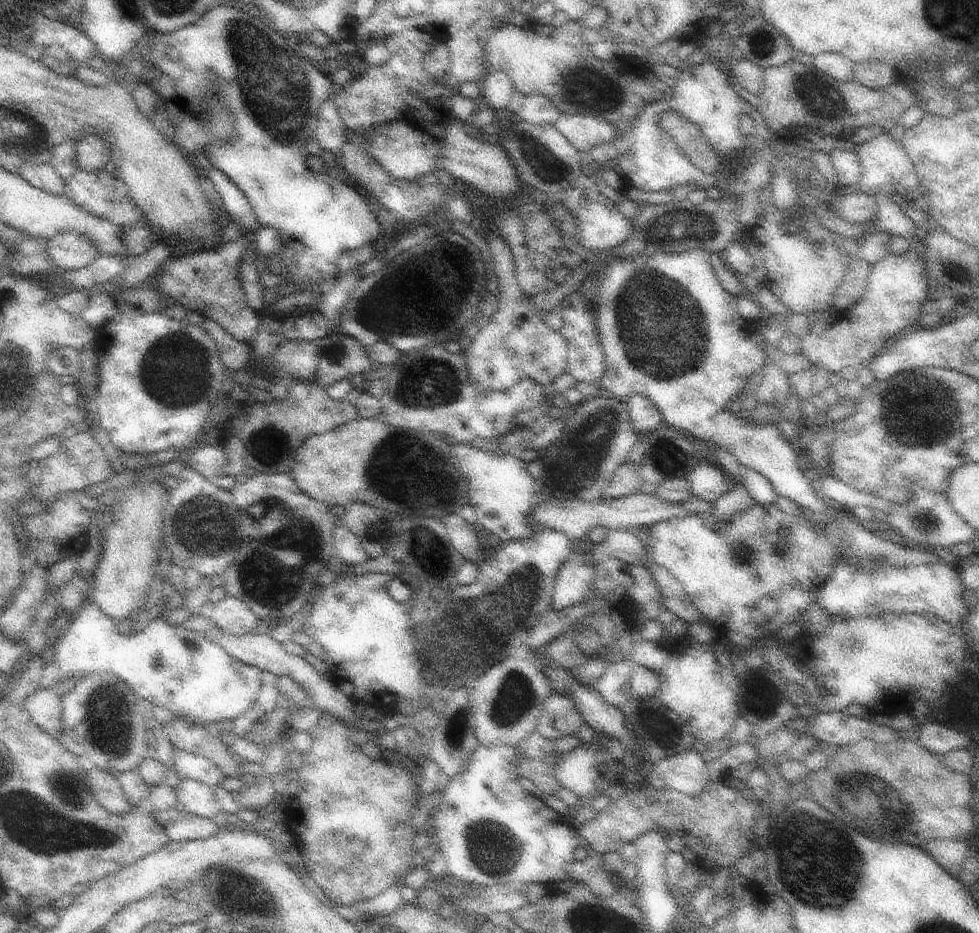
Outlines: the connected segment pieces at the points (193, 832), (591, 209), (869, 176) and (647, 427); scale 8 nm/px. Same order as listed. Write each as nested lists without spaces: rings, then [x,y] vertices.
[[[177,804],[173,810],[161,812],[149,808],[153,820],[167,832],[169,842],[193,842],[193,840],[205,840],[209,836],[215,836],[221,828],[215,826],[211,820],[205,820],[201,816],[195,816],[183,808],[183,804]]]
[[[581,176],[571,188],[565,190],[565,198],[561,200],[561,204],[565,204],[569,208],[569,212],[573,212],[573,216],[577,216],[579,220],[579,240],[577,244],[583,246],[585,250],[591,252],[603,252],[607,248],[619,248],[625,242],[631,240],[631,236],[637,232],[635,230],[635,222],[631,218],[625,218],[619,208],[615,208],[615,202],[607,200],[603,194],[597,192],[597,180],[591,176]]]
[[[881,132],[879,136],[875,136],[873,140],[861,144],[861,146],[855,146],[855,154],[859,158],[859,168],[861,168],[861,176],[859,176],[859,182],[855,186],[857,192],[863,192],[867,196],[875,196],[875,184],[883,182],[883,184],[901,184],[909,194],[919,194],[921,192],[921,182],[919,182],[919,176],[911,164],[911,158],[905,154],[903,146],[901,146],[901,140],[895,140],[889,132]]]
[[[631,394],[625,400],[627,408],[629,408],[629,416],[631,422],[635,424],[635,428],[645,436],[657,428],[667,426],[665,418],[661,414],[661,410],[647,398],[647,396],[639,396],[639,394]]]

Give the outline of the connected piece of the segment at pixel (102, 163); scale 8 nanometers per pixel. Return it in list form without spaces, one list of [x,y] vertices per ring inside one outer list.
[[[85,136],[75,146],[79,172],[99,172],[109,168],[109,148],[95,136]]]

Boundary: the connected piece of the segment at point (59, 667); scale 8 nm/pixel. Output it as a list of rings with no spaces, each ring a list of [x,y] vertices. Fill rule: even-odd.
[[[91,598],[75,620],[69,622],[69,628],[53,640],[53,648],[55,658],[51,664],[43,666],[41,674],[43,690],[53,690],[59,680],[69,676],[109,672],[131,686],[145,708],[163,706],[171,714],[177,714],[177,718],[193,720],[203,728],[225,720],[233,722],[249,712],[263,686],[261,668],[229,656],[217,642],[199,632],[171,626],[157,618],[141,634],[119,634],[115,630],[115,620]]]

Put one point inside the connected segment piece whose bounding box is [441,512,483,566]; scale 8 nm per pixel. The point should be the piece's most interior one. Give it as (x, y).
(462, 536)

